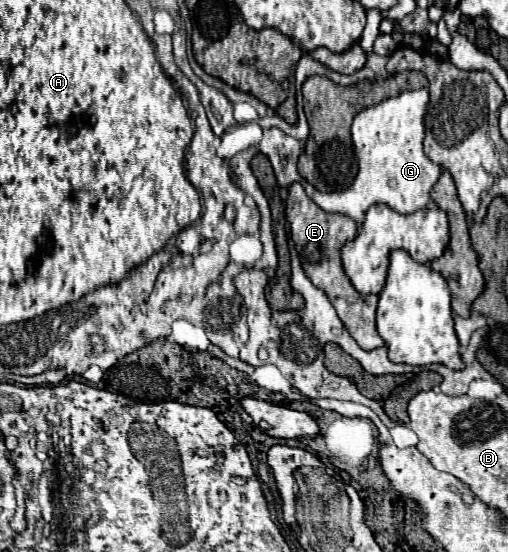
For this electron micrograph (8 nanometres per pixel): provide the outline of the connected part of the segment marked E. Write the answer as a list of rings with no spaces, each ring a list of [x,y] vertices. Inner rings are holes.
[[[300,184],[290,186],[288,202],[286,202],[286,218],[290,222],[292,240],[296,244],[302,268],[306,270],[312,284],[320,290],[324,290],[334,304],[340,320],[348,328],[350,336],[360,344],[364,350],[374,350],[384,346],[384,340],[376,332],[376,308],[378,295],[362,296],[356,292],[348,276],[344,274],[342,260],[340,260],[340,248],[353,240],[357,235],[357,226],[353,219],[342,214],[327,213],[318,208],[304,192]],[[336,246],[336,248],[334,248]]]

